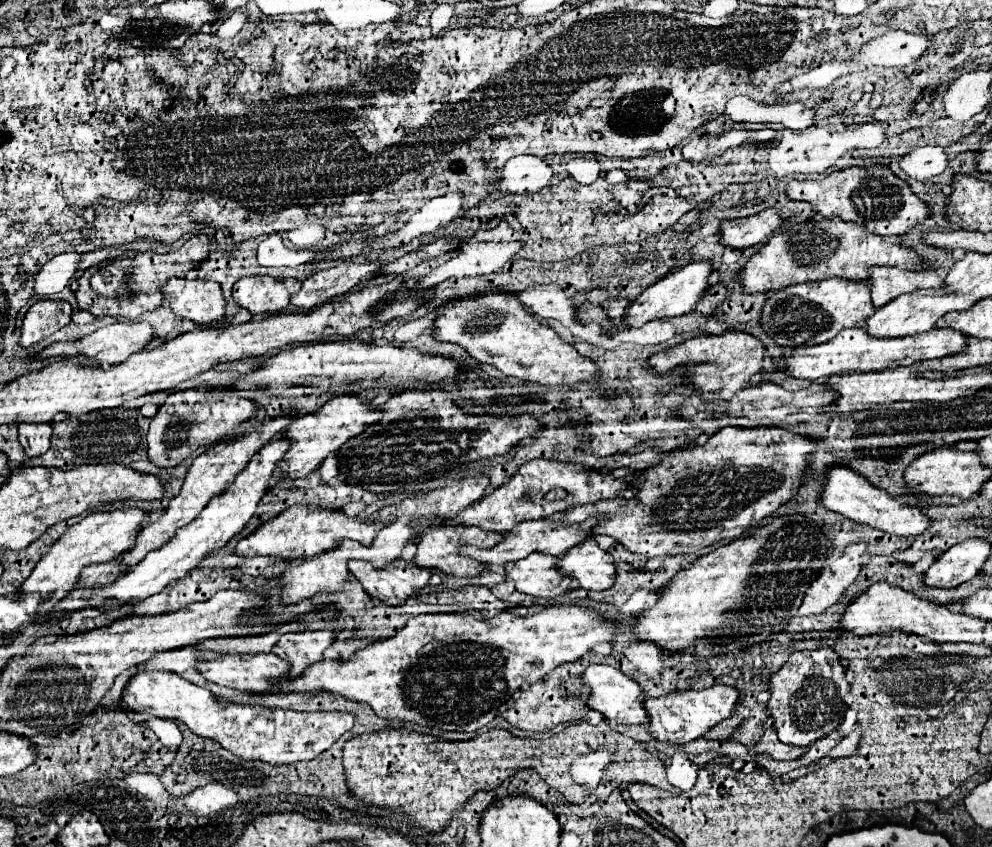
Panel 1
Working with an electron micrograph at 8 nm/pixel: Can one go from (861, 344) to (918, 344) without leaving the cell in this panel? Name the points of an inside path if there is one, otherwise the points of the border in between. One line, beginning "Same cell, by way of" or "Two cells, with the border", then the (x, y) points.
Same cell, by way of (890, 346)

